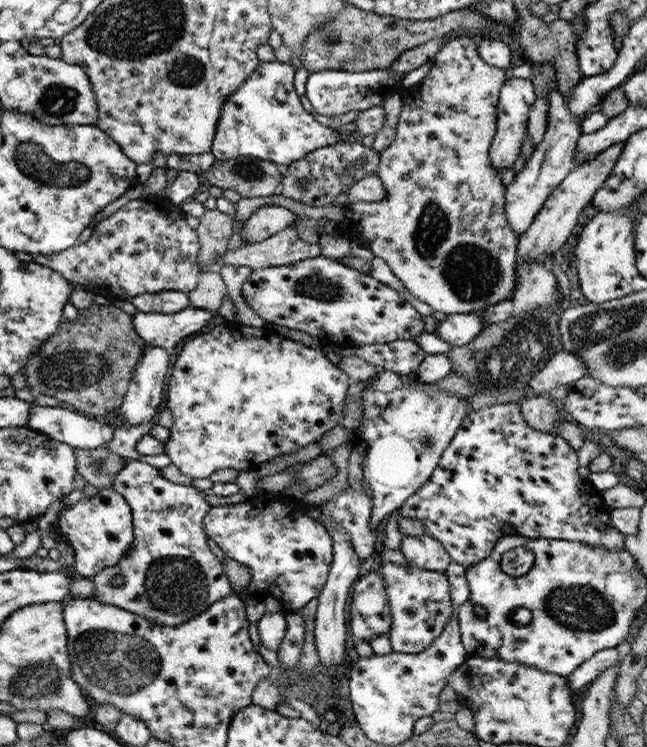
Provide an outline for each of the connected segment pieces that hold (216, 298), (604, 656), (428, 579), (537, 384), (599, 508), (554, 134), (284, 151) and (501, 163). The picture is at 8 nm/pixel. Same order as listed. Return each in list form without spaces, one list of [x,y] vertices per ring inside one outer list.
[[[218,269],[205,270],[200,274],[199,284],[188,294],[191,297],[192,307],[207,311],[218,311],[224,296],[226,296],[226,284],[220,278]]]
[[[618,647],[601,650],[591,660],[583,663],[577,670],[568,676],[570,689],[578,690],[586,684],[592,683],[612,666],[621,665],[620,652]]]
[[[382,561],[376,569],[384,582],[392,618],[389,640],[394,653],[417,654],[423,652],[438,638],[452,618],[455,607],[450,596],[450,582],[444,571],[432,571]]]
[[[562,350],[531,378],[529,386],[535,397],[548,396],[550,389],[560,384],[568,387],[586,377],[586,372],[588,367],[578,355]]]
[[[521,400],[504,402],[504,404],[492,404],[479,410],[471,410],[470,414],[463,418],[462,426],[456,430],[454,438],[446,446],[446,450],[442,453],[438,466],[432,472],[428,482],[425,482],[411,497],[408,497],[406,503],[399,508],[401,516],[418,519],[426,527],[426,533],[432,535],[444,545],[444,549],[448,551],[451,561],[464,565],[464,568],[480,562],[480,560],[485,559],[492,553],[494,545],[502,537],[506,536],[504,534],[504,525],[512,525],[512,530],[515,534],[527,539],[547,538],[552,540],[582,541],[588,543],[588,545],[596,545],[612,551],[624,549],[626,547],[624,535],[611,523],[611,508],[602,500],[602,492],[594,489],[589,478],[585,479],[578,474],[577,451],[560,435],[546,434],[544,431],[534,430],[528,426],[527,422],[524,422],[520,410],[521,403]]]
[[[557,88],[548,92],[548,105],[550,105],[547,116],[548,124],[542,141],[535,146],[522,172],[516,175],[506,188],[504,213],[516,234],[523,233],[530,227],[534,222],[534,217],[544,206],[544,201],[574,168],[577,143],[582,134],[580,121],[574,120],[573,115],[566,109],[565,96],[560,94]]]
[[[259,61],[252,76],[228,98],[228,106],[224,106],[224,114],[220,114],[220,130],[216,130],[215,133],[216,150],[211,151],[216,161],[254,158],[289,166],[294,162],[301,162],[308,153],[320,148],[334,146],[338,142],[361,142],[361,134],[353,132],[344,140],[337,130],[321,126],[310,112],[306,112],[298,93],[294,90],[295,76],[295,68],[288,63]]]
[[[508,77],[499,92],[499,102],[497,112],[497,132],[489,149],[489,156],[492,165],[497,168],[497,172],[513,166],[514,161],[522,149],[522,144],[527,133],[527,121],[529,120],[529,110],[533,101],[531,92],[531,81],[516,77]]]

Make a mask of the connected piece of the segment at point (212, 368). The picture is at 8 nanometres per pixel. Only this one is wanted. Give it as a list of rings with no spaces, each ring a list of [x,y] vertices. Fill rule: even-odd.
[[[215,322],[206,331],[183,346],[174,363],[174,368],[172,368],[172,375],[168,380],[170,391],[166,404],[174,417],[174,422],[170,426],[170,438],[166,443],[166,452],[180,472],[193,479],[210,478],[212,472],[221,468],[235,468],[238,471],[257,470],[262,462],[270,462],[276,456],[283,456],[295,452],[307,444],[318,442],[327,430],[335,428],[342,417],[349,382],[349,376],[342,369],[338,370],[338,367],[336,368],[320,350],[308,348],[300,342],[294,342],[294,339],[286,340],[286,338],[278,336],[271,328],[257,328],[236,322],[230,324]]]

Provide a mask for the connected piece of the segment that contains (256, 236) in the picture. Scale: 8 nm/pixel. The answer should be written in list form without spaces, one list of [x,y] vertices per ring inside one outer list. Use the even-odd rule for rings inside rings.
[[[265,204],[244,222],[240,235],[244,244],[257,244],[293,226],[296,217],[296,214],[282,206]]]

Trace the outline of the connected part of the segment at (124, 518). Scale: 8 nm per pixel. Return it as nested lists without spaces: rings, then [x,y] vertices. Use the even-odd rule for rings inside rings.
[[[111,485],[108,490],[98,490],[91,498],[83,497],[78,503],[67,505],[51,530],[73,547],[75,562],[72,567],[75,574],[92,578],[104,568],[116,566],[126,556],[132,540],[135,539],[135,532],[132,532],[135,530],[135,526],[132,526],[133,516],[130,503]]]

